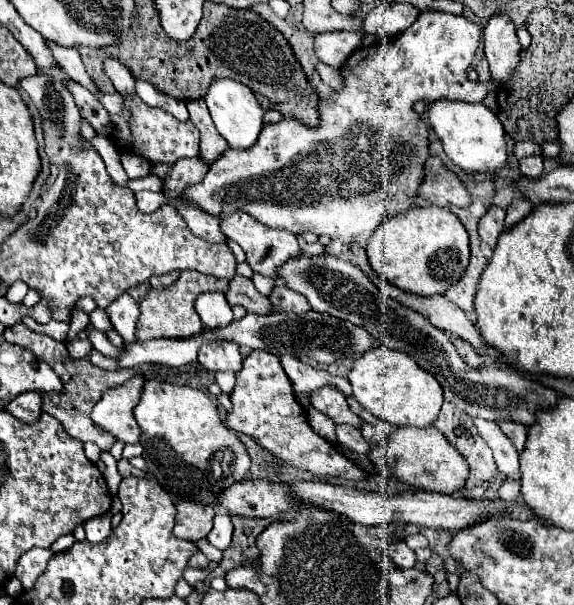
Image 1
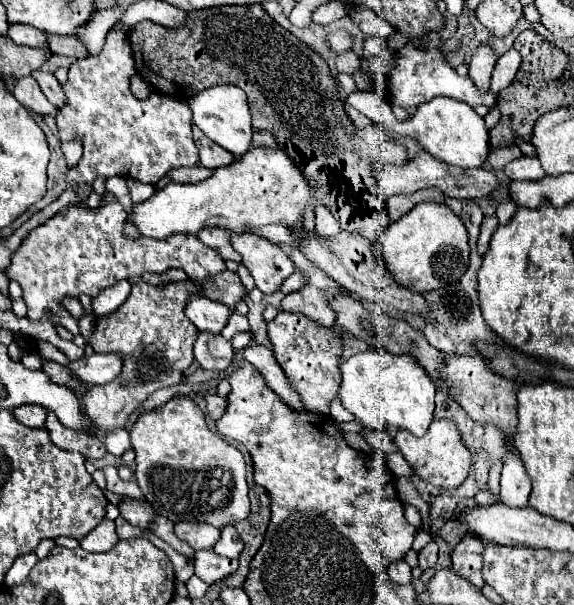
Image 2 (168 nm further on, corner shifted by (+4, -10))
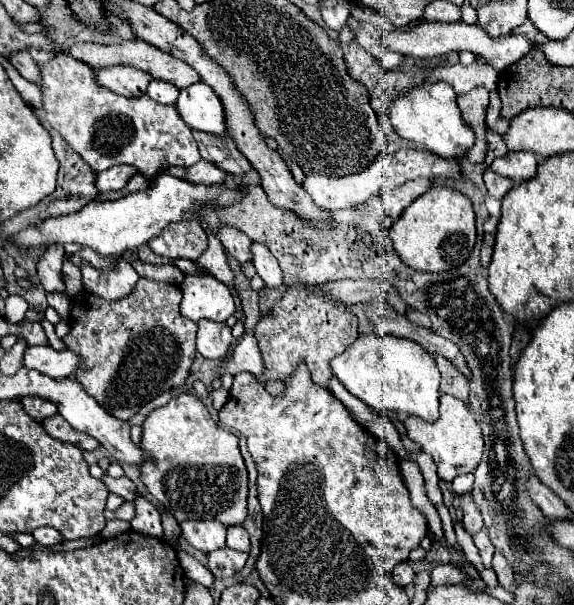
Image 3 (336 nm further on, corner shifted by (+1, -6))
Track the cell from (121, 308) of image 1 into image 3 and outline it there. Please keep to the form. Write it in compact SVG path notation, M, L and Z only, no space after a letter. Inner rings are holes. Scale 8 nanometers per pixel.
M123 256L109 272L101 272L91 264L81 264L79 268L83 274L85 290L105 300L117 300L119 296L127 296L139 280L139 274Z

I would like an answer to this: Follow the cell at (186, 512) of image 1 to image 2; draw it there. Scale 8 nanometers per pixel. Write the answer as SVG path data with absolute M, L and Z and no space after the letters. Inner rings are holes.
M178 522L174 524L174 534L194 550L210 550L218 540L220 530L202 522Z

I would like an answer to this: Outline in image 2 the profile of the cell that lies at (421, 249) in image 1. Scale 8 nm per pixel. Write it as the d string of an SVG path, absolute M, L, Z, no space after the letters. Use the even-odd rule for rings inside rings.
M420 204L418 208L414 208L414 212L408 212L406 216L402 216L402 220L392 222L380 236L380 254L382 260L390 272L390 276L404 288L412 290L412 292L432 292L438 288L444 288L452 282L458 282L462 278L462 274L468 270L468 234L466 228L462 224L462 220L446 206L446 204Z

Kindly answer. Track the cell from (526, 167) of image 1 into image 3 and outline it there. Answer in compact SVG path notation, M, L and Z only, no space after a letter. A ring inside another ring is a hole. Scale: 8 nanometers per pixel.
M521 150L521 152L509 152L503 158L497 158L491 164L493 172L497 172L499 176L507 176L515 182L525 182L531 180L537 172L537 156L533 152Z

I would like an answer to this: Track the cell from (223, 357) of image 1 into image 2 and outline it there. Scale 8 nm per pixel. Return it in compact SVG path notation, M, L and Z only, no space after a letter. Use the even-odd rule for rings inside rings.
M200 332L198 340L194 342L194 358L204 370L226 370L234 358L232 344L222 334Z

